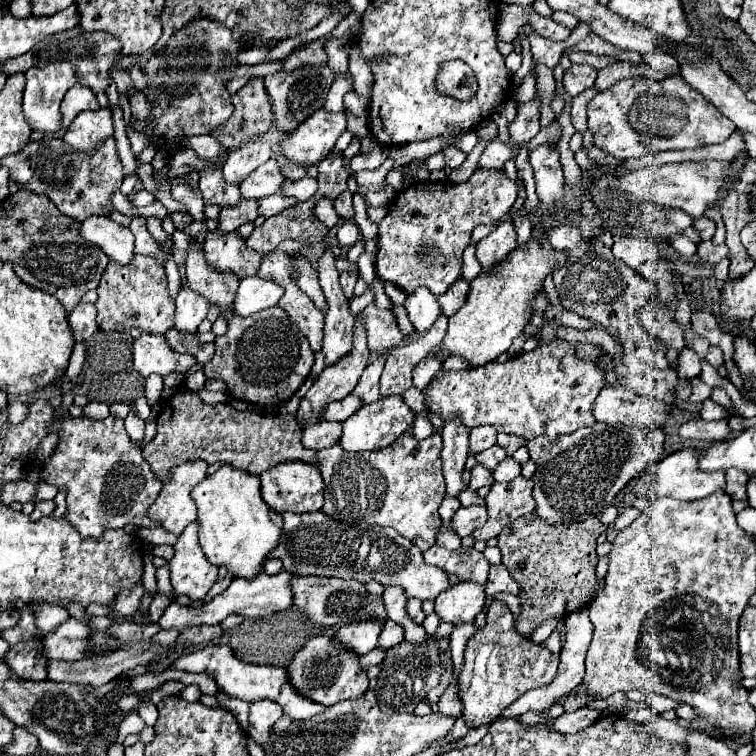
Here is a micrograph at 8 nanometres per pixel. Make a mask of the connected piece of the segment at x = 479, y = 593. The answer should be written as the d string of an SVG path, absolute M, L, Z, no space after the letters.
M459 582L435 598L435 612L441 622L473 622L485 606L485 586L475 582Z

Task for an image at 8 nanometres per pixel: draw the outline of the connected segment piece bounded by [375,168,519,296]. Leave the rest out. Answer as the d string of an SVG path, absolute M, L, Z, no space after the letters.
M477 168L475 174L463 182L415 182L407 188L403 188L395 204L391 206L389 214L379 222L379 250L375 256L375 268L379 278L393 282L403 292L413 294L419 286L427 286L435 296L441 296L449 290L449 286L461 278L461 254L471 242L471 232L479 224L491 224L499 222L517 200L519 186L515 180L511 180L503 170L489 170L489 168Z

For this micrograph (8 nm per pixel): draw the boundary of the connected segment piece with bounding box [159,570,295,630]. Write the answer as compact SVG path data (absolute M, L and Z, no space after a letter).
M281 570L279 574L269 576L267 572L261 572L255 582L253 580L243 580L243 578L235 578L231 582L231 586L215 596L209 604L205 604L199 610L193 610L189 606L179 606L177 602L171 602L169 608L165 610L165 614L161 616L159 624L163 630L169 628L179 628L183 630L185 626L197 626L197 624L219 624L221 620L225 620L229 614L241 614L245 618L255 618L255 616L269 616L273 612L279 610L287 610L293 602L293 594L291 594L291 582L293 582L295 574L287 574L287 570Z

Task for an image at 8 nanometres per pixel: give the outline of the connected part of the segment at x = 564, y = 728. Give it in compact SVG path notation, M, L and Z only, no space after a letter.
M585 706L585 708L579 708L577 712L561 714L557 720L551 720L543 726L551 728L551 730L557 730L557 732L563 732L563 734L577 734L577 732L585 730L589 724L593 724L599 716L601 716L601 712Z

